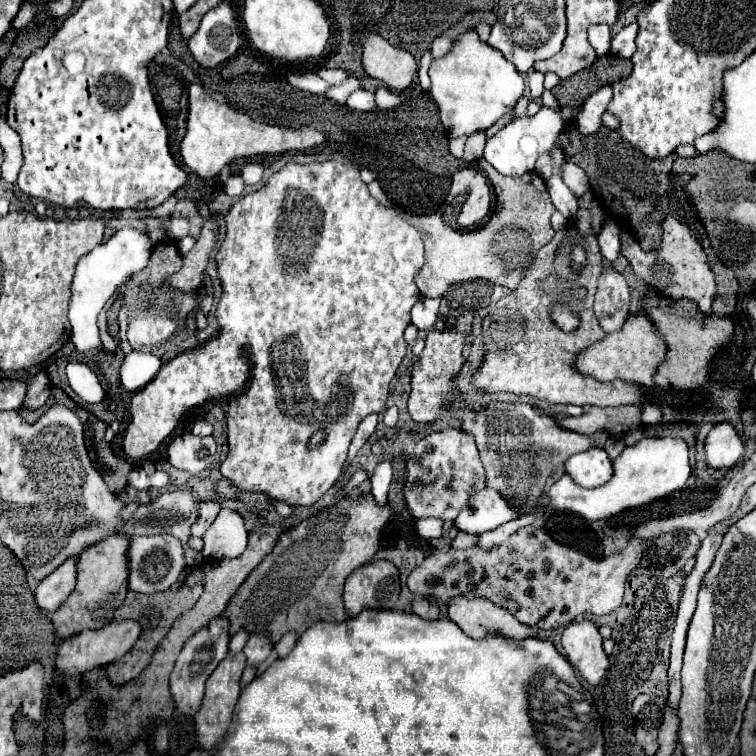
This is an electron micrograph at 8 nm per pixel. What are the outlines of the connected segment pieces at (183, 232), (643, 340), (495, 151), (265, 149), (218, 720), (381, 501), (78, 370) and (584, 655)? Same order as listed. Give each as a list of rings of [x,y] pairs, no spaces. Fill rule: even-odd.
[[[172,218],[172,224],[170,224],[168,232],[172,232],[174,238],[178,240],[178,238],[188,236],[188,228],[190,228],[190,224],[188,224],[186,218]]]
[[[630,316],[620,332],[608,334],[604,340],[598,340],[584,356],[576,362],[576,368],[588,376],[596,376],[596,380],[628,380],[628,382],[638,382],[642,386],[652,388],[654,386],[654,374],[658,366],[666,360],[668,346],[654,328],[652,320],[648,316]]]
[[[544,106],[536,116],[532,116],[532,118],[514,118],[508,126],[498,130],[498,134],[492,136],[486,142],[484,158],[496,170],[500,170],[504,176],[522,176],[522,174],[534,170],[538,154],[548,150],[552,146],[550,142],[556,142],[556,136],[562,128],[564,128],[564,124],[562,124],[560,112],[550,110],[550,108]]]
[[[192,83],[188,87],[189,110],[188,130],[180,144],[180,154],[188,168],[192,168],[200,178],[214,178],[220,170],[236,158],[250,158],[260,154],[284,154],[290,150],[308,150],[326,142],[326,136],[316,128],[280,128],[252,120],[244,112],[230,108],[228,104],[216,102],[206,94],[201,85]]]
[[[242,652],[238,656],[228,654],[218,664],[218,668],[210,674],[210,678],[206,682],[206,694],[204,694],[204,700],[202,700],[202,708],[194,716],[194,724],[196,724],[196,744],[198,744],[200,750],[214,748],[226,736],[228,726],[232,722],[234,706],[236,706],[238,696],[240,696],[240,676],[242,676],[244,666],[246,666],[246,660],[244,660],[244,654]]]
[[[384,458],[378,466],[376,466],[376,472],[372,476],[372,494],[374,494],[374,500],[378,506],[384,506],[386,504],[386,496],[388,496],[388,486],[392,482],[392,460],[390,458]]]
[[[68,362],[66,364],[66,376],[70,382],[70,388],[84,400],[84,402],[102,402],[104,390],[100,384],[98,374],[92,366],[86,362]]]
[[[572,622],[562,632],[562,646],[570,664],[588,684],[598,684],[608,670],[608,658],[602,648],[602,636],[594,622]]]

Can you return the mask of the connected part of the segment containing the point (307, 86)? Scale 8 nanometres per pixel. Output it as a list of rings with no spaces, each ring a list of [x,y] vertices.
[[[290,72],[288,82],[290,82],[290,86],[294,86],[298,90],[304,90],[304,92],[310,92],[310,94],[324,94],[326,88],[330,86],[328,82],[318,78],[314,72],[302,72],[302,74]]]

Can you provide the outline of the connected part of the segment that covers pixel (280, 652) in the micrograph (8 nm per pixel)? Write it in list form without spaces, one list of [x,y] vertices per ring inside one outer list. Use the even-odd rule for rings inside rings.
[[[290,632],[290,634],[286,634],[276,646],[274,646],[274,650],[276,650],[276,656],[278,658],[282,658],[282,656],[286,656],[288,652],[292,652],[292,648],[294,648],[294,644],[296,644],[296,634],[294,632]]]

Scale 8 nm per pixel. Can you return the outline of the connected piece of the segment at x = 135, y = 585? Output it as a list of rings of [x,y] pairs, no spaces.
[[[158,534],[158,536],[132,536],[128,546],[128,590],[142,592],[142,594],[154,594],[168,590],[176,580],[178,572],[186,568],[184,554],[180,548],[180,542],[170,534]]]

